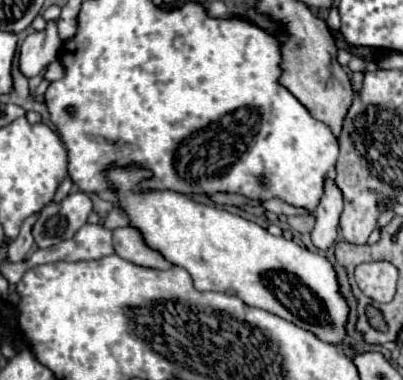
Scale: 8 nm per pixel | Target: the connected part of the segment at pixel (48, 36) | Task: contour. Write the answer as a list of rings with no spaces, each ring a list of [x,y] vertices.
[[[48,21],[44,31],[30,33],[20,45],[20,71],[26,77],[40,75],[56,59],[60,45],[58,21]]]

